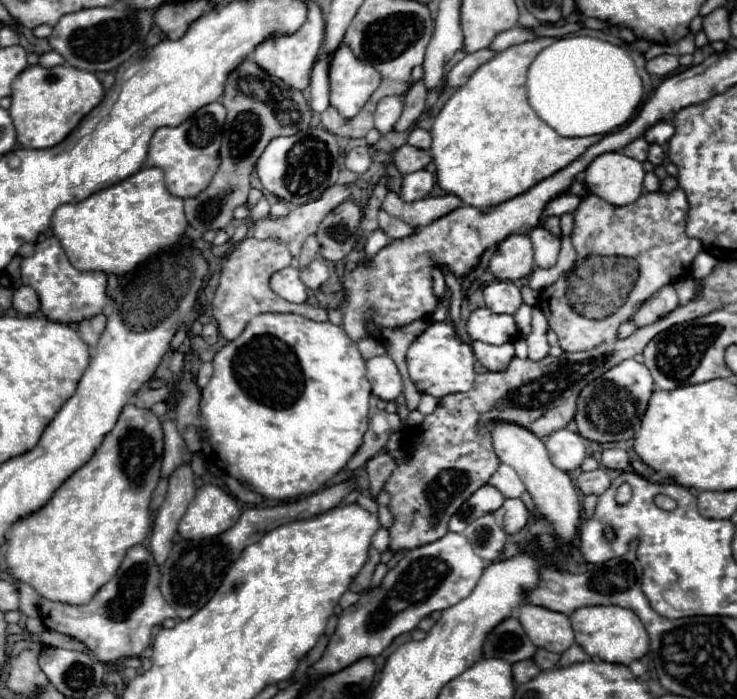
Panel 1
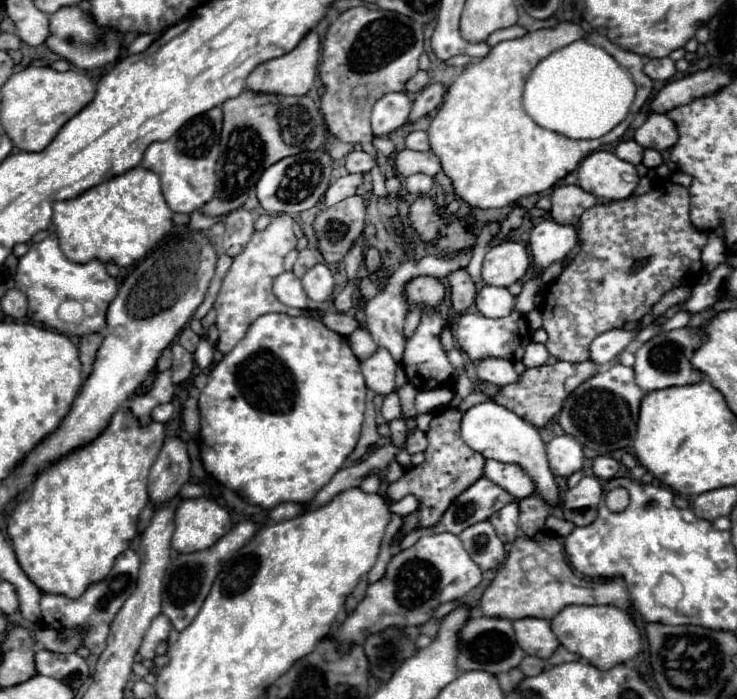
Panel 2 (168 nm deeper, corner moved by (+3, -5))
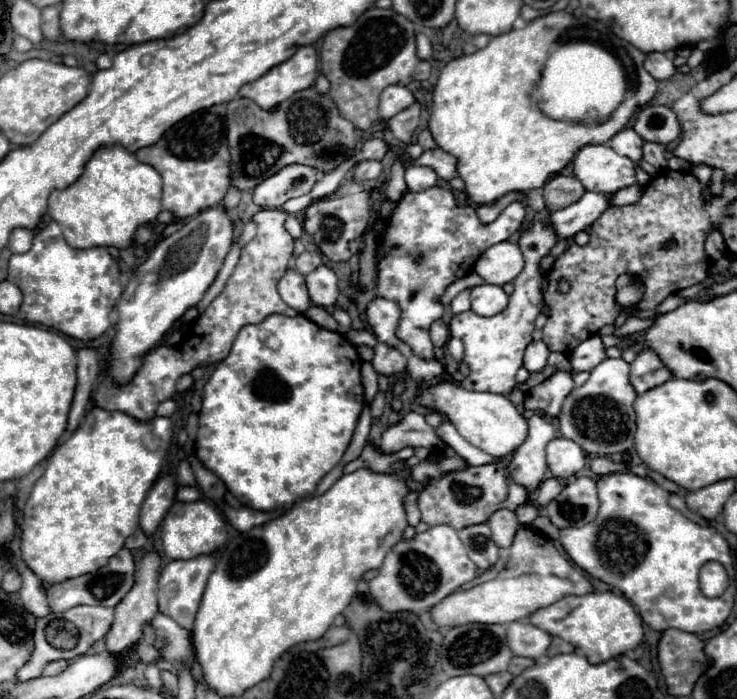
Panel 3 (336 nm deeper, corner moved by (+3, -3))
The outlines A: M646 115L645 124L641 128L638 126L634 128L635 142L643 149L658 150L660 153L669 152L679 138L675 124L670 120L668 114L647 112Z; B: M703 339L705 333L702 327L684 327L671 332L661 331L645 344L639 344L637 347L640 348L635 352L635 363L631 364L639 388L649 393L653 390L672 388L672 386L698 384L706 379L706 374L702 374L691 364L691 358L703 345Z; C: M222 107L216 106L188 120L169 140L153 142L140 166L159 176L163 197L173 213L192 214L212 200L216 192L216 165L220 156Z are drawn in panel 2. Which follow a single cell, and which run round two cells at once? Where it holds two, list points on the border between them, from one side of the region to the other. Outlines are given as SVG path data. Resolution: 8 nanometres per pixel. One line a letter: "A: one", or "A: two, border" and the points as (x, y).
A: one
B: one
C: one

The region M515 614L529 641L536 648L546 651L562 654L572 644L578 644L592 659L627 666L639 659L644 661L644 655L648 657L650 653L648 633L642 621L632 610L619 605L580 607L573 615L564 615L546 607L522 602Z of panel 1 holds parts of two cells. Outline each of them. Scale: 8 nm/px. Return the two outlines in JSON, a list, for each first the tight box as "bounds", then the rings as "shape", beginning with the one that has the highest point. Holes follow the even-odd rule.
[{"bounds":[515,602,575,654],"shape":[[[522,602],[515,614],[536,648],[562,654],[575,644],[569,615]]]},{"bounds":[569,605,649,666],"shape":[[[595,605],[576,609],[569,615],[575,644],[580,645],[588,656],[598,661],[629,666],[633,661],[649,655],[648,633],[639,617],[630,609],[619,605]]]}]

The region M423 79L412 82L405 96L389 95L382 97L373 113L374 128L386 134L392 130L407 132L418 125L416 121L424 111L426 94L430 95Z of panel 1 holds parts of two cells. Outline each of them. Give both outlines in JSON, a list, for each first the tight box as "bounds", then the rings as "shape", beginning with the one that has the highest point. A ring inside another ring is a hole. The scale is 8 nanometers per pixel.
[{"bounds":[394,79,430,132],"shape":[[[423,79],[412,82],[405,96],[403,96],[404,108],[398,122],[395,123],[394,130],[397,132],[407,132],[411,128],[418,125],[416,121],[420,117],[420,113],[424,111],[424,103],[426,103],[426,94],[430,95]]]},{"bounds":[372,95,403,134],"shape":[[[389,95],[382,97],[372,116],[374,128],[381,134],[394,130],[395,123],[401,117],[403,108],[403,96]]]}]

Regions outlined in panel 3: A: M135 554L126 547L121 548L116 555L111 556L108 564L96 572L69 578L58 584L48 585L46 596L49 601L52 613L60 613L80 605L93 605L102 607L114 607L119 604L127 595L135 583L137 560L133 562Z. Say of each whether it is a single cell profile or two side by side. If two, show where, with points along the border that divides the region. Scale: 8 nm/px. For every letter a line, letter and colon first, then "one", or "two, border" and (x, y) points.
A: one

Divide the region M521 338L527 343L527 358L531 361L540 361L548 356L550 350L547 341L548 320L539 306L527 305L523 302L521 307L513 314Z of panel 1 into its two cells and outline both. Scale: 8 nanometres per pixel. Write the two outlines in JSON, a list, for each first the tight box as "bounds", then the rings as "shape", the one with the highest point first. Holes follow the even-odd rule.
[{"bounds":[513,302,533,338],"shape":[[[523,302],[521,307],[513,314],[521,338],[526,338],[530,334],[532,312],[533,306]]]},{"bounds":[525,306,550,361],"shape":[[[533,306],[531,315],[530,334],[525,338],[527,343],[527,358],[531,361],[540,361],[548,356],[550,350],[547,341],[548,320],[539,306]]]}]

